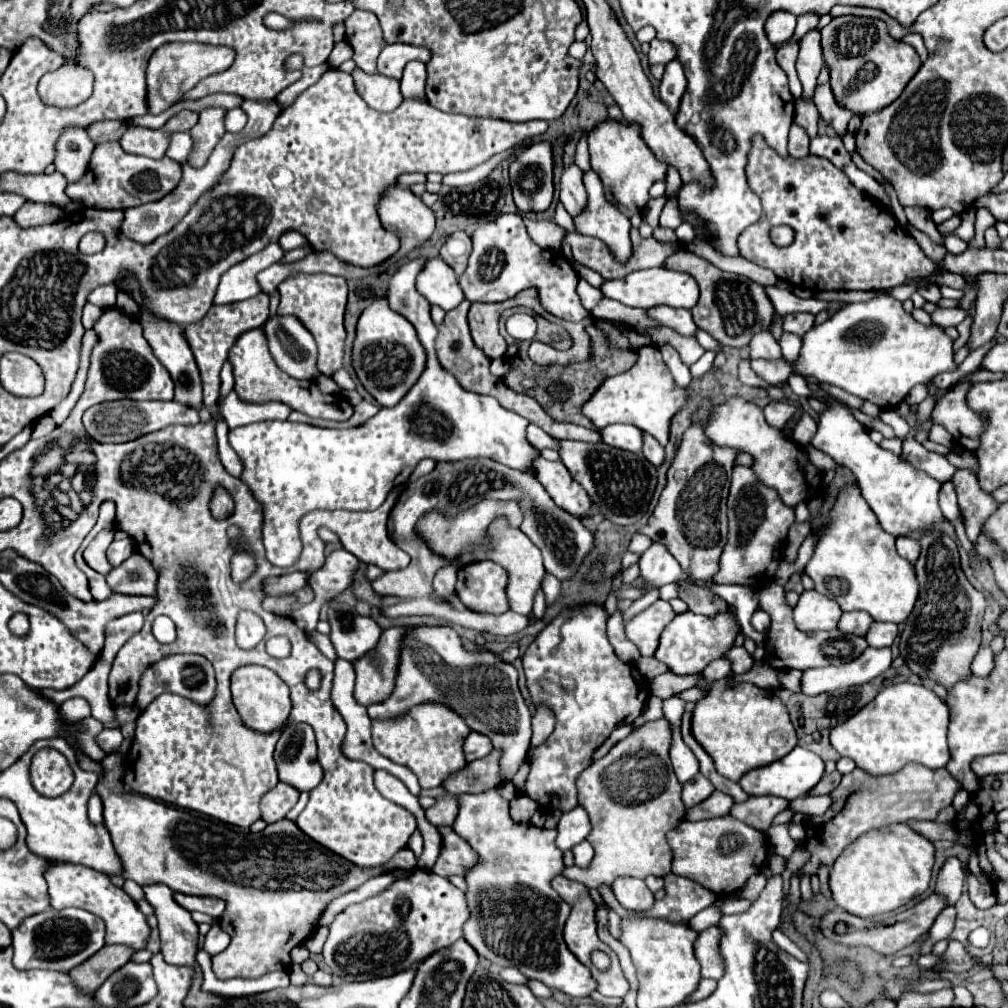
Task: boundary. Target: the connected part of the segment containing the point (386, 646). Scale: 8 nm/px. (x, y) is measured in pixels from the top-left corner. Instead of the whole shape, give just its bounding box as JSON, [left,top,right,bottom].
[354,626,404,706]

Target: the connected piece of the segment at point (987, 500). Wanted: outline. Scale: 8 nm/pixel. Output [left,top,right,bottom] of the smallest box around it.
[952,470,998,542]

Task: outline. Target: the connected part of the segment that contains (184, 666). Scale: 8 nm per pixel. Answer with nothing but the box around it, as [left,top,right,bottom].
[136,654,216,710]

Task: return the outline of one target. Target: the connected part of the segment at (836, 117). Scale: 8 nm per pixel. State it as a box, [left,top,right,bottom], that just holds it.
[814,86,852,138]

